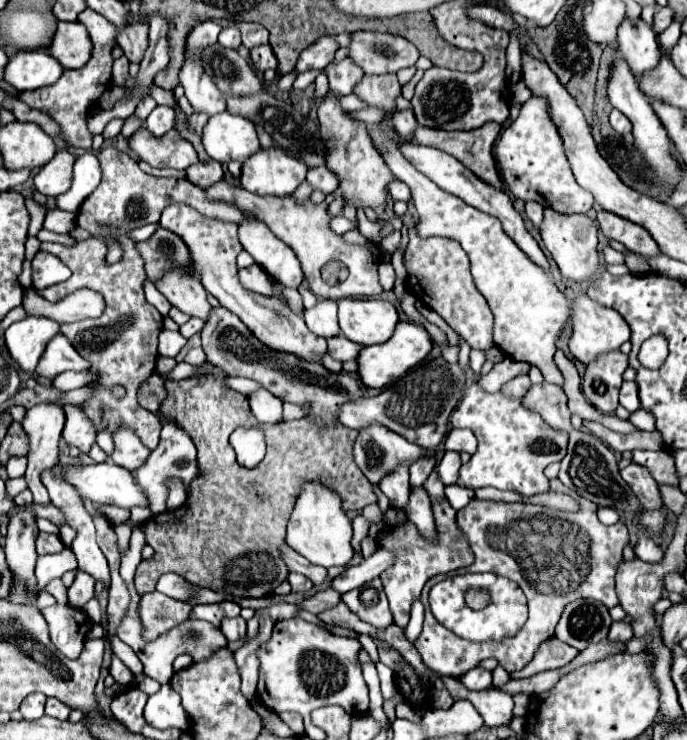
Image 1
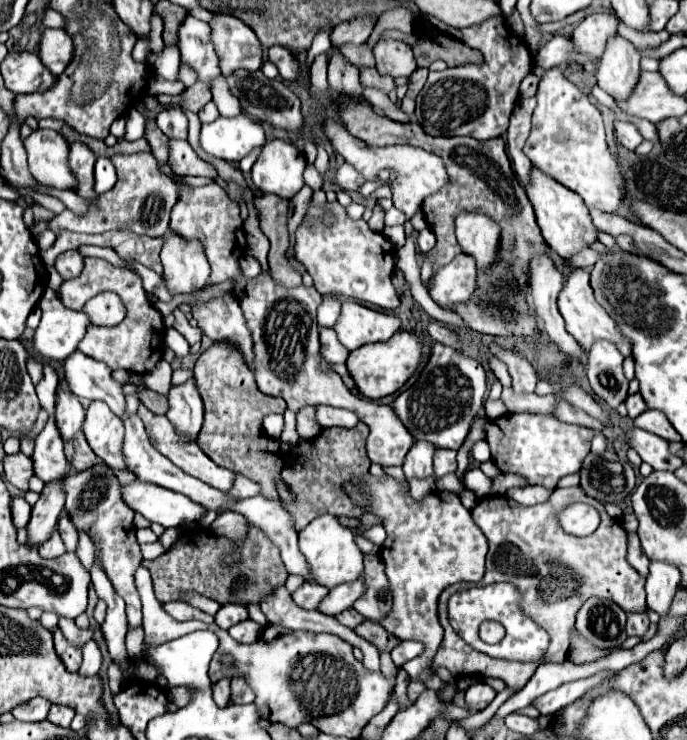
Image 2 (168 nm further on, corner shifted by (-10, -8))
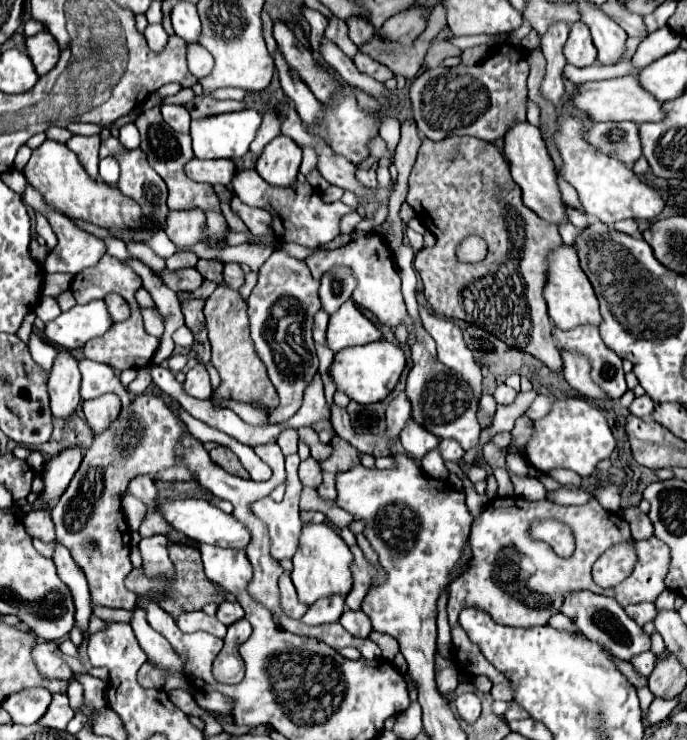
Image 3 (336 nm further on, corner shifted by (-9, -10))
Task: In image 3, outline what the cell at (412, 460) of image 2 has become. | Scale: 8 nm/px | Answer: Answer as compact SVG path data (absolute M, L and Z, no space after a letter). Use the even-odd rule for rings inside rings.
M409 418L405 428L401 430L401 444L405 452L419 462L429 450L433 450L439 444L439 438L425 430L421 424L417 424L413 418Z

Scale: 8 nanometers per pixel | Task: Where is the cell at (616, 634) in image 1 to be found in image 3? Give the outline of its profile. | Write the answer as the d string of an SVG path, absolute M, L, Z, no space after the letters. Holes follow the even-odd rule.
M639 602L639 604L631 604L631 606L627 606L625 608L625 612L627 612L627 616L629 618L633 618L639 626L643 626L643 624L647 624L649 620L653 620L655 618L655 604L651 604L651 602Z

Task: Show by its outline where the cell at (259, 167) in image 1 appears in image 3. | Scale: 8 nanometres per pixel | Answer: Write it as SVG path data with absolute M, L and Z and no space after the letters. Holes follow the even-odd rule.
M289 136L273 138L261 152L255 168L261 178L273 186L289 186L295 182L301 164L301 148Z

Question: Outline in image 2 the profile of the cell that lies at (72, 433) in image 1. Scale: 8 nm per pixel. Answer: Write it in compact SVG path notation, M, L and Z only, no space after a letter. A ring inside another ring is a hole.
M96 400L90 404L82 432L100 460L104 460L110 468L126 470L120 450L124 440L124 424L104 402Z

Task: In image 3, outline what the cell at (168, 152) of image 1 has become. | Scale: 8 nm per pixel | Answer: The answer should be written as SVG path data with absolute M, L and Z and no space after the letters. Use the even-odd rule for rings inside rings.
M193 158L189 166L185 166L185 172L195 182L207 182L207 184L223 184L229 186L233 176L237 174L237 164L233 160L199 160Z

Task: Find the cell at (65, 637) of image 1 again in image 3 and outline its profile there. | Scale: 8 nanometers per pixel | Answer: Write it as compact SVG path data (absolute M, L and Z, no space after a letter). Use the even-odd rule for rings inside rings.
M41 642L33 646L33 660L37 664L37 670L47 680L69 680L73 676L71 668L55 654L59 646L55 642Z

